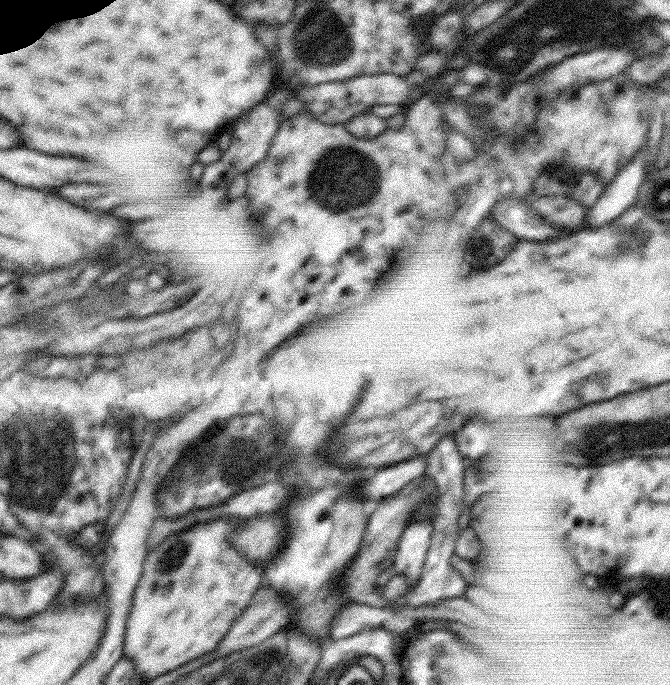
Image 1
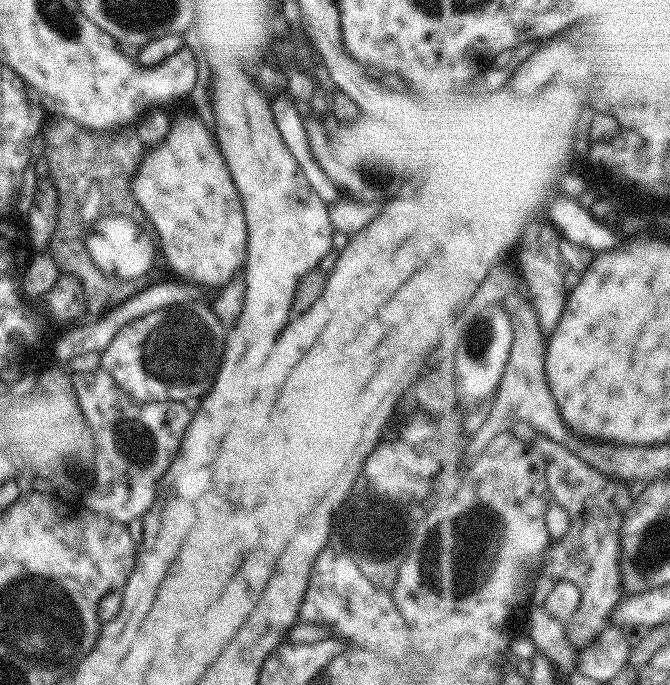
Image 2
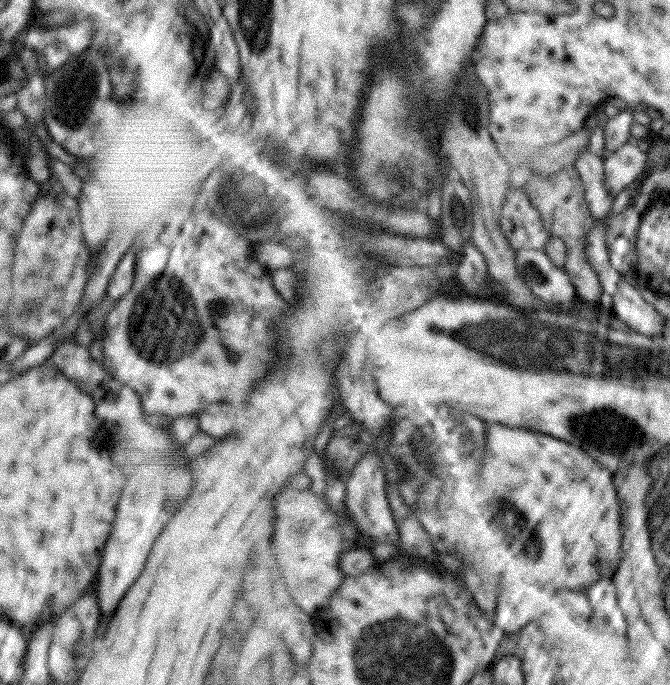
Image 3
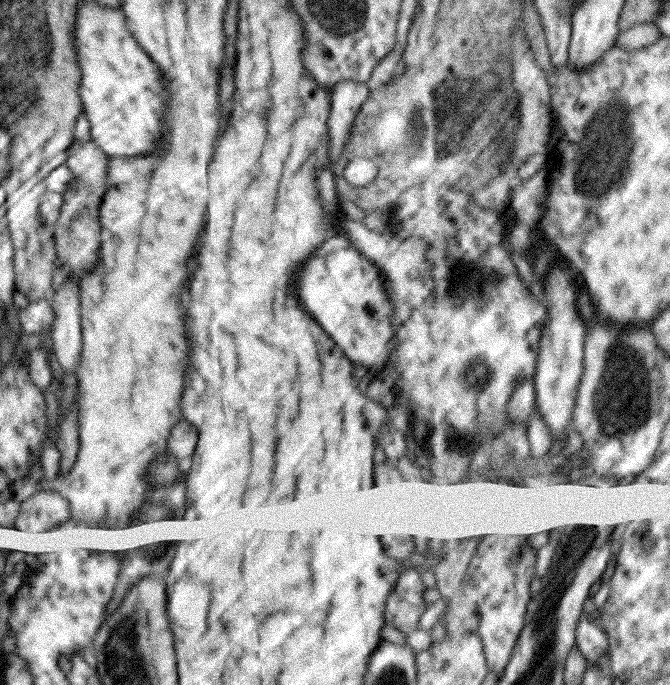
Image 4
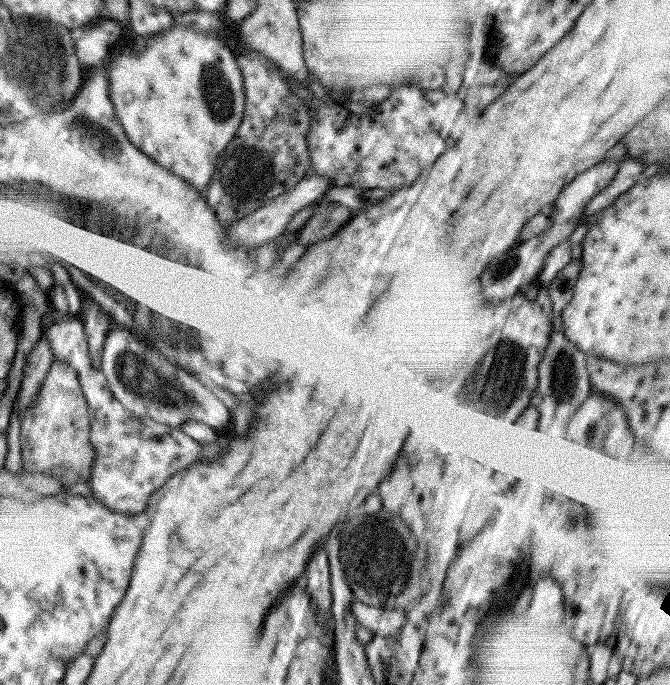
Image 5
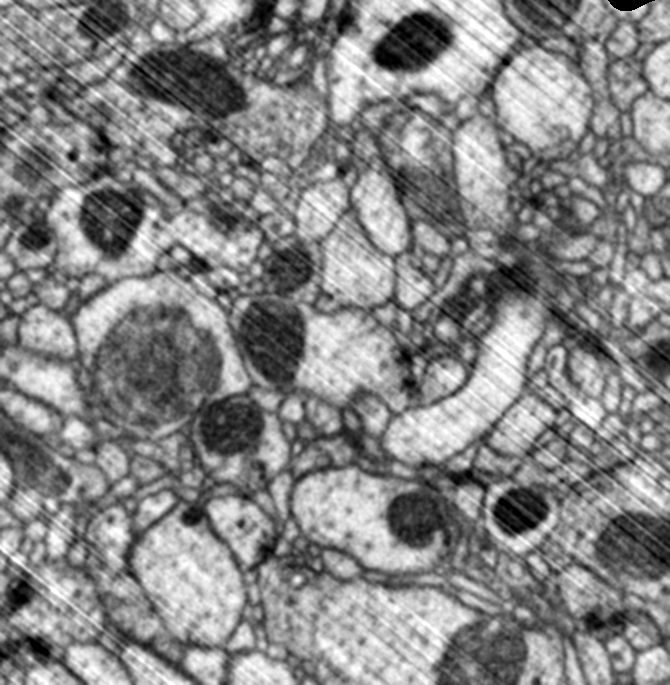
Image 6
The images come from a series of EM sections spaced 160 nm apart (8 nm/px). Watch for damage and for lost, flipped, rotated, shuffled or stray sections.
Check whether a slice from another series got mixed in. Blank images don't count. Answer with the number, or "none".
6

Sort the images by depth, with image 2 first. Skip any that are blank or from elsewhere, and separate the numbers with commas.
2, 5, 3, 1, 4

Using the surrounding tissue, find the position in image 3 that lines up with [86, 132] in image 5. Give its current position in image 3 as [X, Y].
[631, 447]

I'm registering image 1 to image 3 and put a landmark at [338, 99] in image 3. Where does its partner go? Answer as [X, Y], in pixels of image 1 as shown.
[585, 333]

